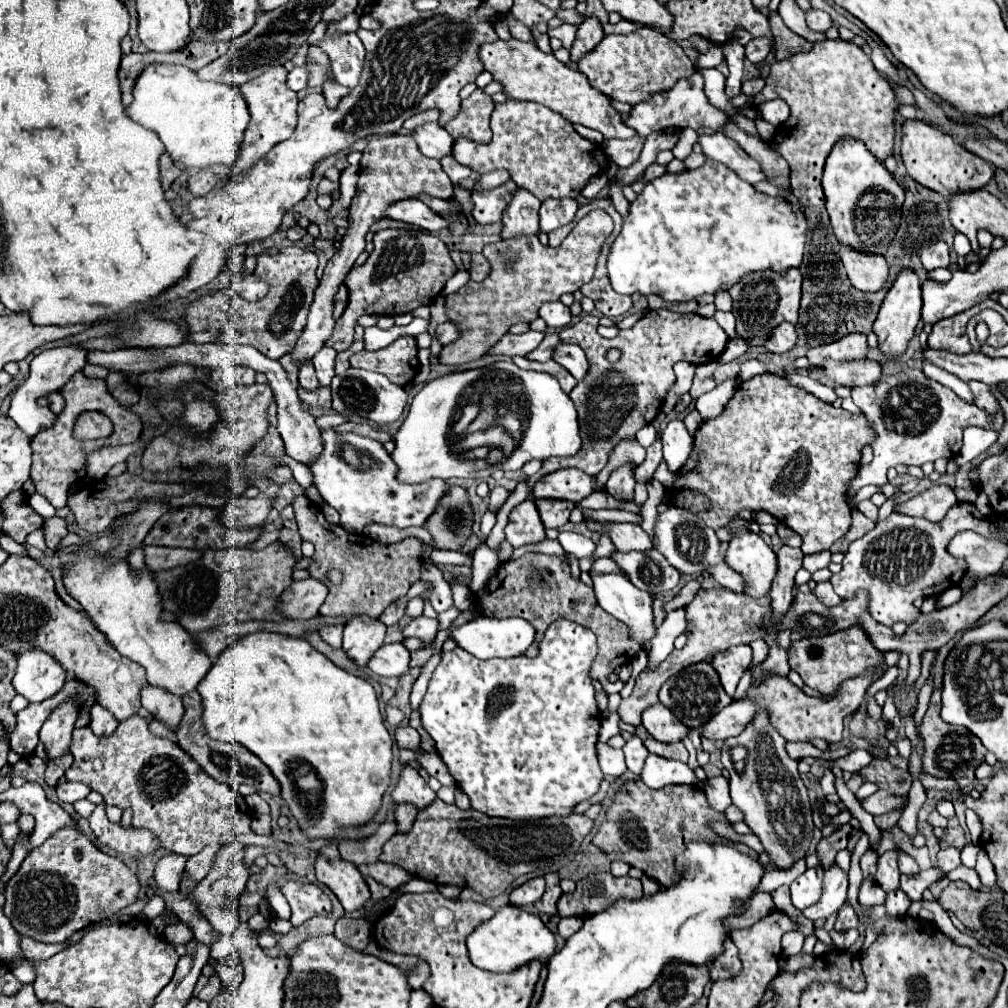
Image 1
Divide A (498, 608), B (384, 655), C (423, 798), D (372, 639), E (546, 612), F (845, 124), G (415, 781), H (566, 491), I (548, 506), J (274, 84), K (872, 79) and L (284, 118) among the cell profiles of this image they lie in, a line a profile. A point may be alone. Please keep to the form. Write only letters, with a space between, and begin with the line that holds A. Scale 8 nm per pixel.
A E
B
C G
D
F K
H
I
J L

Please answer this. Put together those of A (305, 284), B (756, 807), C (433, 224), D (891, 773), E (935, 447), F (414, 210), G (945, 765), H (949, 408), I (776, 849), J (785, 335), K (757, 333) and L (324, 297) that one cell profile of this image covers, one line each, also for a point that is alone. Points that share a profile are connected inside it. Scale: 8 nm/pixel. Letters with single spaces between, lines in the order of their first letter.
A
B I
C F
D
E H
G
J
K
L

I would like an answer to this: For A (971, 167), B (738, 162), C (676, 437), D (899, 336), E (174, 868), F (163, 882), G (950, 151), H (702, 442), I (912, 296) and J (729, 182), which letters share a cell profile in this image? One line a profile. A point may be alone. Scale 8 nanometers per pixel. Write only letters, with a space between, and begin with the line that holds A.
A G
B
C
D I
E F
H
J

